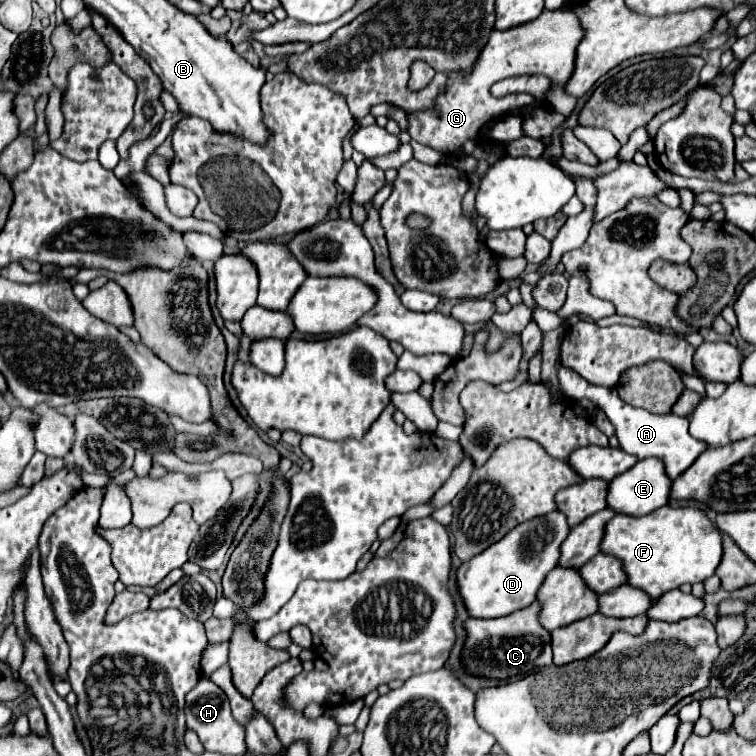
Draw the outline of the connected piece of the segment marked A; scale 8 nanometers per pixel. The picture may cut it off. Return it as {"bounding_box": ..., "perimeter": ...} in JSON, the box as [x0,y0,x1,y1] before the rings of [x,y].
{"bounding_box":[558,366,708,480],"perimeter":[[[560,366],[558,382],[560,382],[560,388],[564,390],[564,394],[568,398],[574,398],[574,400],[586,398],[605,412],[608,419],[615,426],[615,436],[624,452],[636,456],[638,460],[644,460],[644,458],[650,458],[650,456],[660,458],[664,462],[668,478],[672,478],[672,480],[678,478],[708,448],[704,442],[700,442],[700,440],[696,440],[688,434],[688,420],[686,418],[680,418],[680,416],[674,416],[674,414],[658,416],[658,414],[650,414],[642,408],[634,408],[634,406],[624,404],[620,400],[616,388],[592,386],[582,376],[578,376],[574,370],[570,370],[566,366]]]}

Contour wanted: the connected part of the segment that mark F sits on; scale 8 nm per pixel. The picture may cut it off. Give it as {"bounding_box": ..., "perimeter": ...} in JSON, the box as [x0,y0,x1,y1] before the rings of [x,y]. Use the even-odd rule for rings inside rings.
{"bounding_box":[600,506,722,600],"perimeter":[[[662,506],[640,518],[614,516],[604,528],[600,552],[618,558],[626,572],[626,584],[644,590],[654,600],[654,594],[666,594],[684,582],[710,578],[722,558],[722,536],[704,512]]]}

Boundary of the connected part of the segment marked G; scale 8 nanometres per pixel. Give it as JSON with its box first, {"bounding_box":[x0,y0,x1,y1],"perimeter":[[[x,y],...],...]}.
{"bounding_box":[406,10,582,156],"perimeter":[[[544,10],[530,24],[522,24],[518,28],[510,28],[502,32],[494,30],[490,34],[488,44],[482,48],[474,70],[450,72],[446,80],[446,88],[436,96],[432,108],[420,112],[406,112],[408,134],[412,136],[412,140],[448,156],[474,154],[474,150],[478,148],[480,132],[488,122],[496,120],[500,114],[532,104],[536,100],[532,94],[510,94],[506,98],[494,98],[490,94],[490,86],[494,82],[514,76],[534,76],[534,74],[548,76],[554,84],[548,96],[548,104],[552,104],[556,112],[570,116],[572,110],[576,108],[576,98],[568,96],[562,84],[570,78],[574,70],[574,56],[580,40],[582,40],[582,30],[576,14],[562,10],[554,10],[554,12]]]}

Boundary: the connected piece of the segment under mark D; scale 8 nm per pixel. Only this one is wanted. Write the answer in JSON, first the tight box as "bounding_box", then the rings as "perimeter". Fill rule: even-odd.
{"bounding_box":[456,512,570,618],"perimeter":[[[550,512],[518,524],[500,542],[464,562],[456,570],[456,586],[468,614],[472,618],[502,618],[530,606],[536,600],[536,592],[546,574],[556,568],[560,544],[568,532],[570,528],[566,524],[566,516],[562,512]]]}

